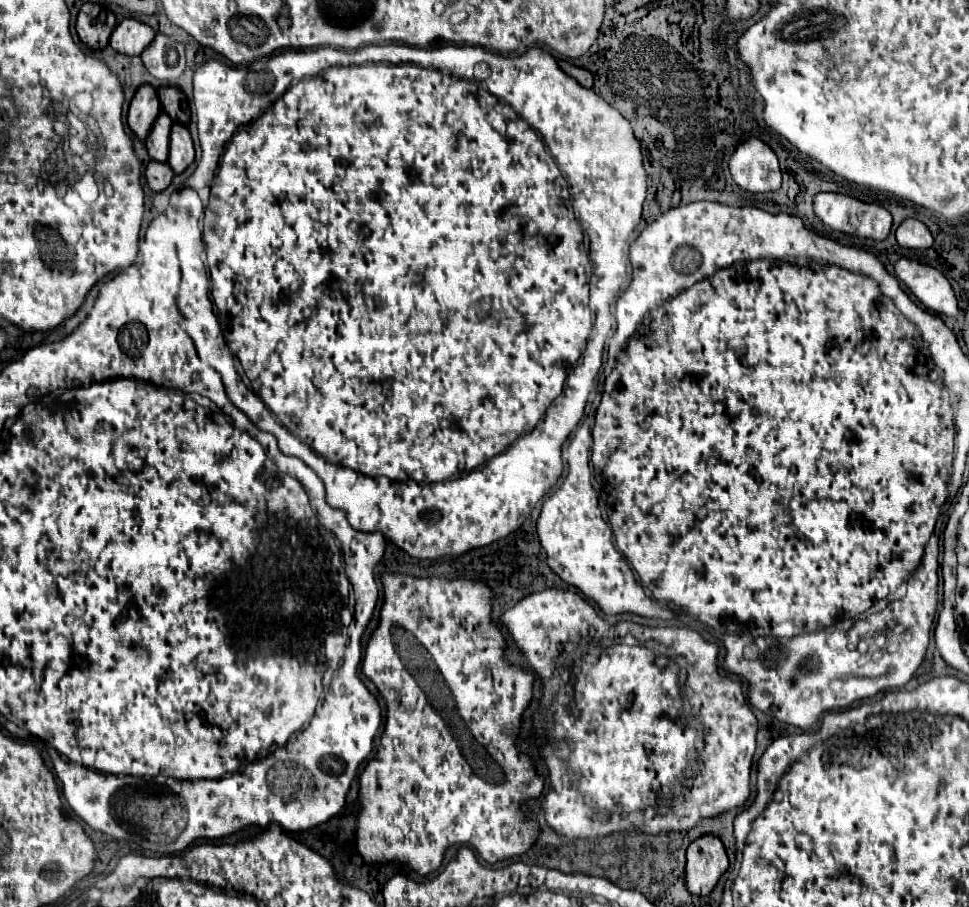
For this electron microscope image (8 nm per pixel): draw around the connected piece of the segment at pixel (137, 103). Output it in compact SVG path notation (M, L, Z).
M143 84L143 86L139 86L139 90L135 92L135 96L131 100L127 124L141 140L145 140L145 136L149 134L151 124L155 122L159 112L161 112L161 104L159 104L157 90L149 84Z

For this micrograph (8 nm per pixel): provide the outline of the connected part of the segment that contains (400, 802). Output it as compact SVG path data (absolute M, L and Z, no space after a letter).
M395 572L381 574L381 582L383 582L385 600L383 600L383 606L379 612L379 626L375 628L375 632L367 640L361 672L377 686L379 694L383 696L385 706L387 706L387 718L385 718L385 730L381 734L377 754L373 760L369 760L369 764L365 766L365 770L359 776L359 804L361 804L361 808L357 812L357 826L355 826L357 852L369 864L399 862L399 864L407 864L419 876L427 876L427 874L435 872L441 866L447 848L453 844L473 846L485 862L499 862L499 860L507 860L513 856L523 856L537 842L541 828L539 828L539 822L535 818L529 818L521 810L521 804L525 804L527 800L539 798L543 792L543 784L545 784L545 778L537 772L531 756L523 754L517 748L521 718L533 700L535 676L533 676L533 672L527 672L527 670L513 666L505 660L507 642L491 618L491 600L493 600L495 592L479 580L413 578L413 576L395 574Z

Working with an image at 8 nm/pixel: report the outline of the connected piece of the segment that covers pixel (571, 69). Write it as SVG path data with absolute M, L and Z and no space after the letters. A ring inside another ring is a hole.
M569 62L563 64L563 70L565 70L569 76L577 78L577 82L579 82L581 86L585 86L585 88L591 88L591 86L593 86L593 74L591 74L589 70L579 68L579 66L573 66L573 64L569 64Z

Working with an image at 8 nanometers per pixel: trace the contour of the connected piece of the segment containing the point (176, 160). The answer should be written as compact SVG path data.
M173 124L171 128L171 142L169 142L169 158L167 162L171 164L175 174L181 174L187 166L191 166L195 160L195 150L193 150L193 140L183 124Z

